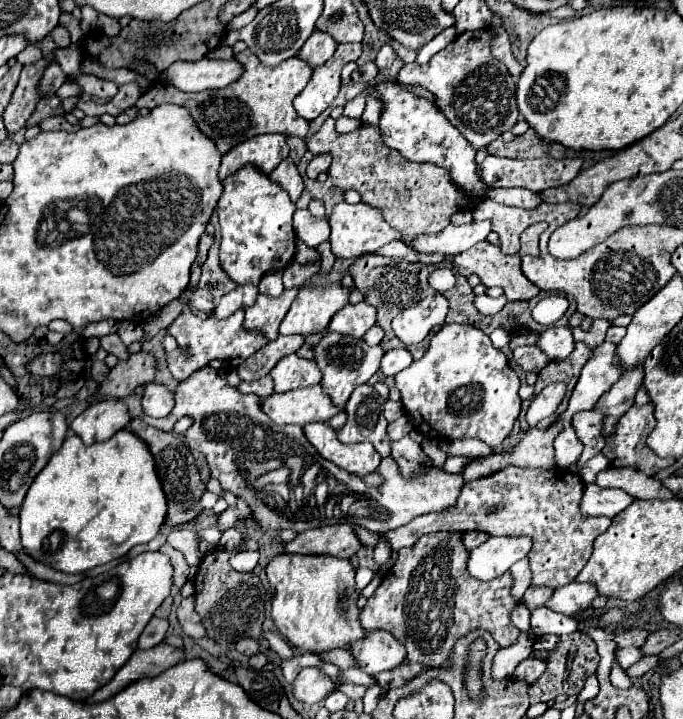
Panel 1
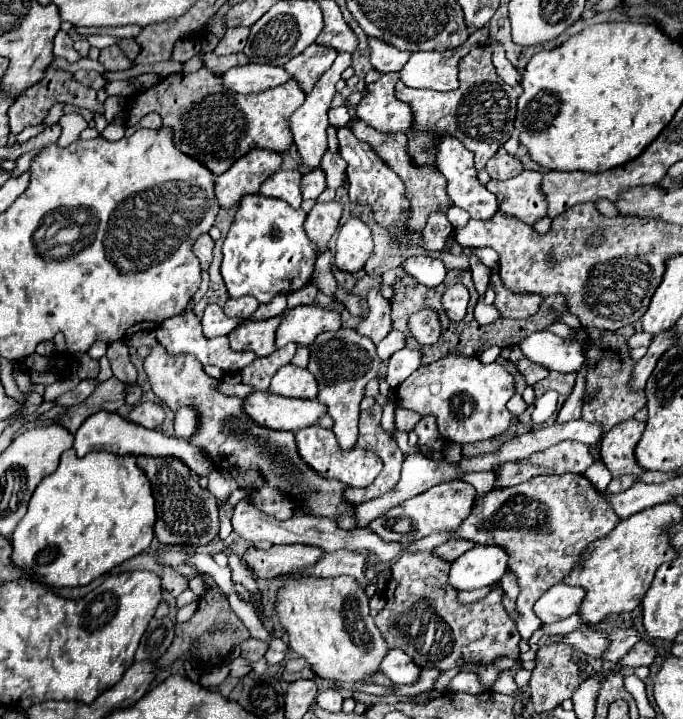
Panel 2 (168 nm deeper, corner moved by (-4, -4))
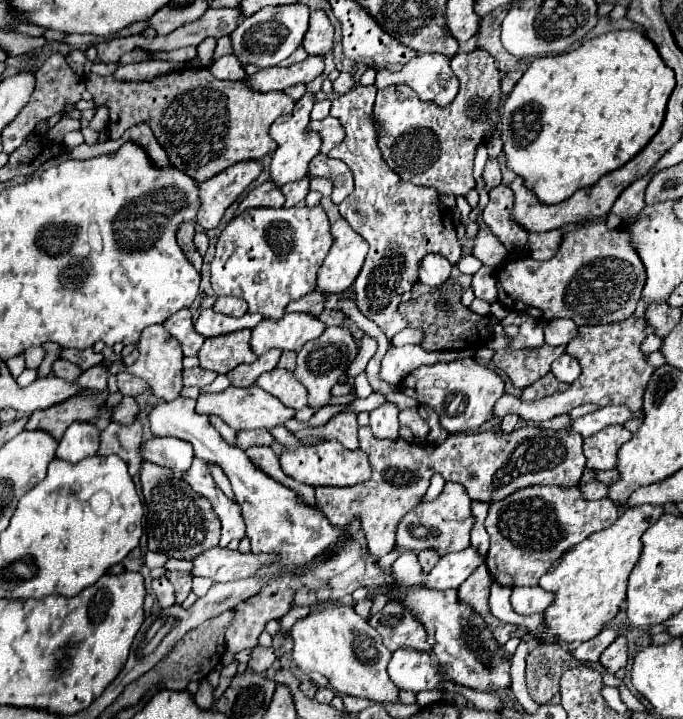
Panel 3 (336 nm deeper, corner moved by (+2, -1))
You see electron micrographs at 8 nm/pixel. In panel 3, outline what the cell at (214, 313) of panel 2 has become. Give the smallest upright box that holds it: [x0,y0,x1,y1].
[194,308,262,338]

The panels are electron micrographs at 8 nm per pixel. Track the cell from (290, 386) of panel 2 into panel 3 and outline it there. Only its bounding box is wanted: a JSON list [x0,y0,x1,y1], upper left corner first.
[256,368,306,410]

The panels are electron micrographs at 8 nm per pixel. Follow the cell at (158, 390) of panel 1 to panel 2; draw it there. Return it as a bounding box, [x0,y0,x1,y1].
[128,403,164,429]

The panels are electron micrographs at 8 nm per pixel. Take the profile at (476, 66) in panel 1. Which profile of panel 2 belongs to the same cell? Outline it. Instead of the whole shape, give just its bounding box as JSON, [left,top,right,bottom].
[396,45,520,171]

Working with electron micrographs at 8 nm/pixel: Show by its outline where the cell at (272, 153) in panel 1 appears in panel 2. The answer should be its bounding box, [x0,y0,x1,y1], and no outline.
[216,149,282,207]

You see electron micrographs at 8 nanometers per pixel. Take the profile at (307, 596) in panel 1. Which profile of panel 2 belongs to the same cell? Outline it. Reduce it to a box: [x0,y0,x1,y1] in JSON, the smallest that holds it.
[278,579,388,681]

